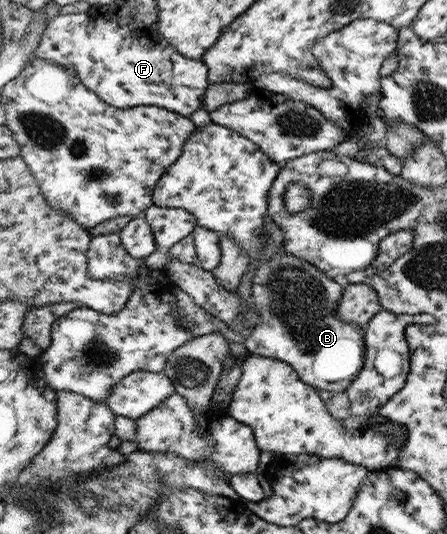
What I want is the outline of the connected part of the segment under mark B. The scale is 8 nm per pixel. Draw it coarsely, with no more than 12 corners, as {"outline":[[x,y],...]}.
{"outline":[[280,253],[256,269],[248,355],[287,362],[318,391],[366,365],[345,289]]}

